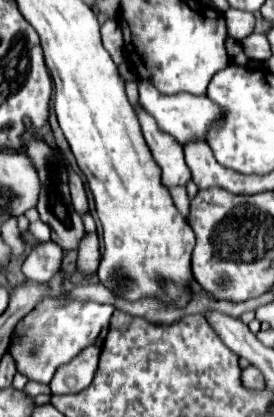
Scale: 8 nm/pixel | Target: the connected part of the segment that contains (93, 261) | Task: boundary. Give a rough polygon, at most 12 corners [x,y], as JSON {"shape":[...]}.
{"shape":[[86,232],[76,268],[86,278],[100,262],[98,232]]}

